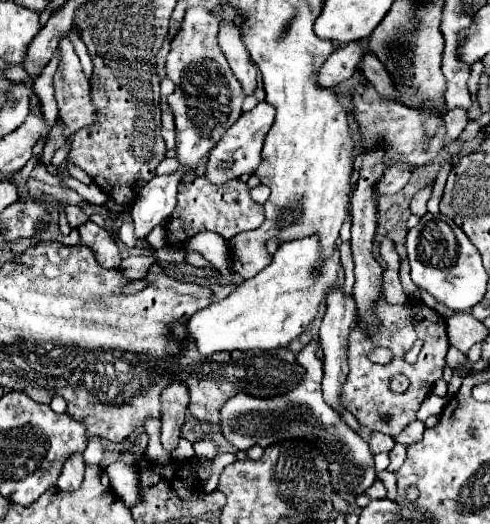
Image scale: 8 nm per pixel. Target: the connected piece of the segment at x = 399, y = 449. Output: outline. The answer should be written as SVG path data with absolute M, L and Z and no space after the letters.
M397 443L395 447L393 447L393 451L389 453L389 457L391 457L391 463L389 463L389 471L397 471L403 463L405 463L405 457L407 457L407 445L401 445L401 443Z

